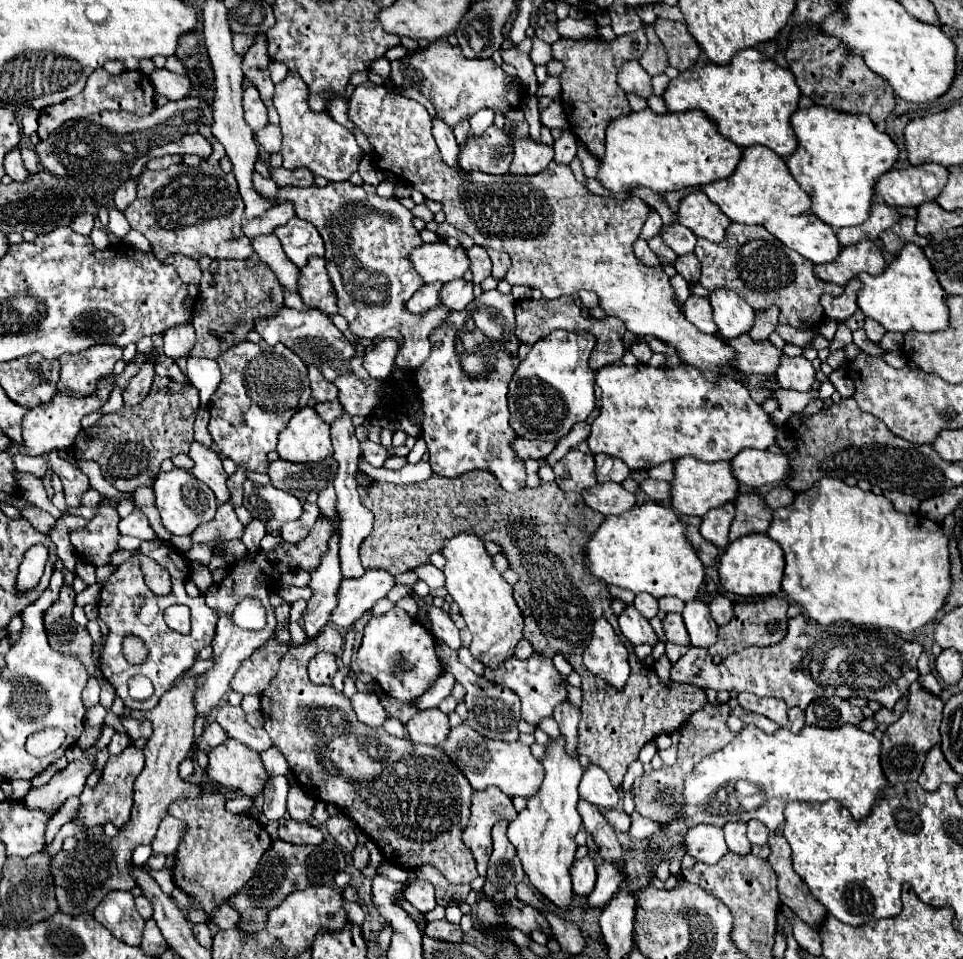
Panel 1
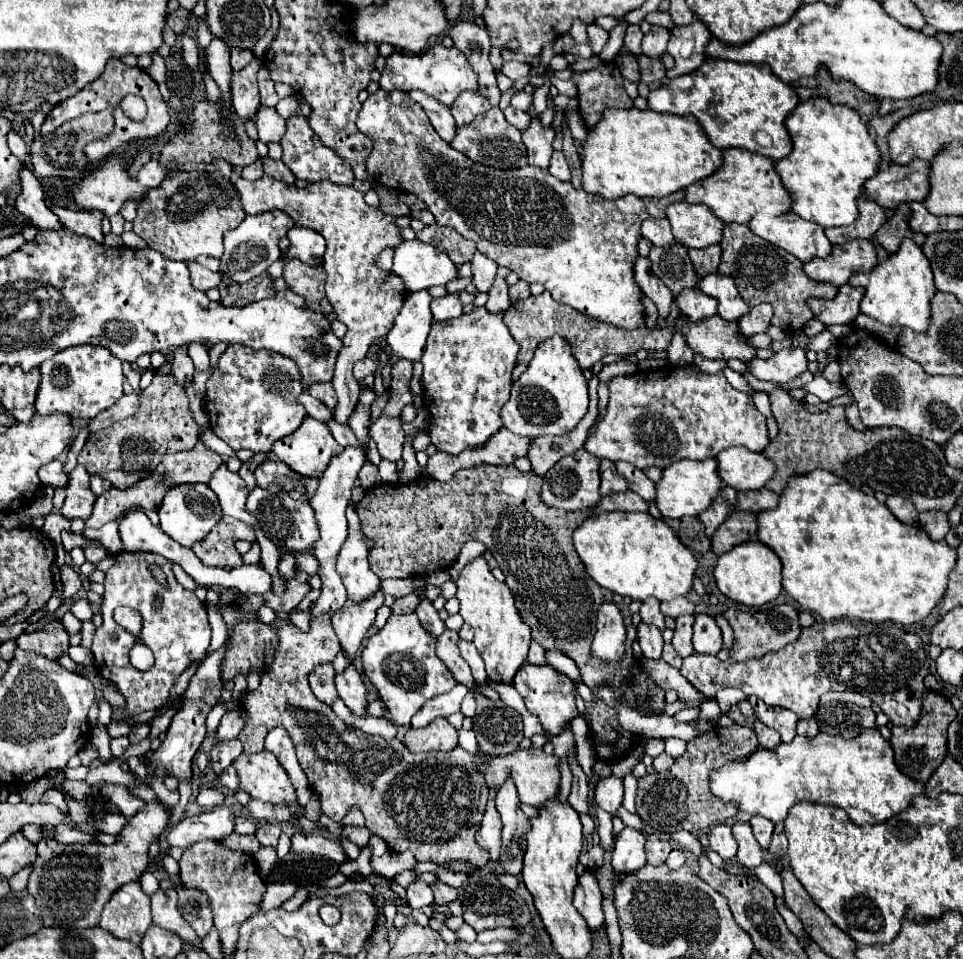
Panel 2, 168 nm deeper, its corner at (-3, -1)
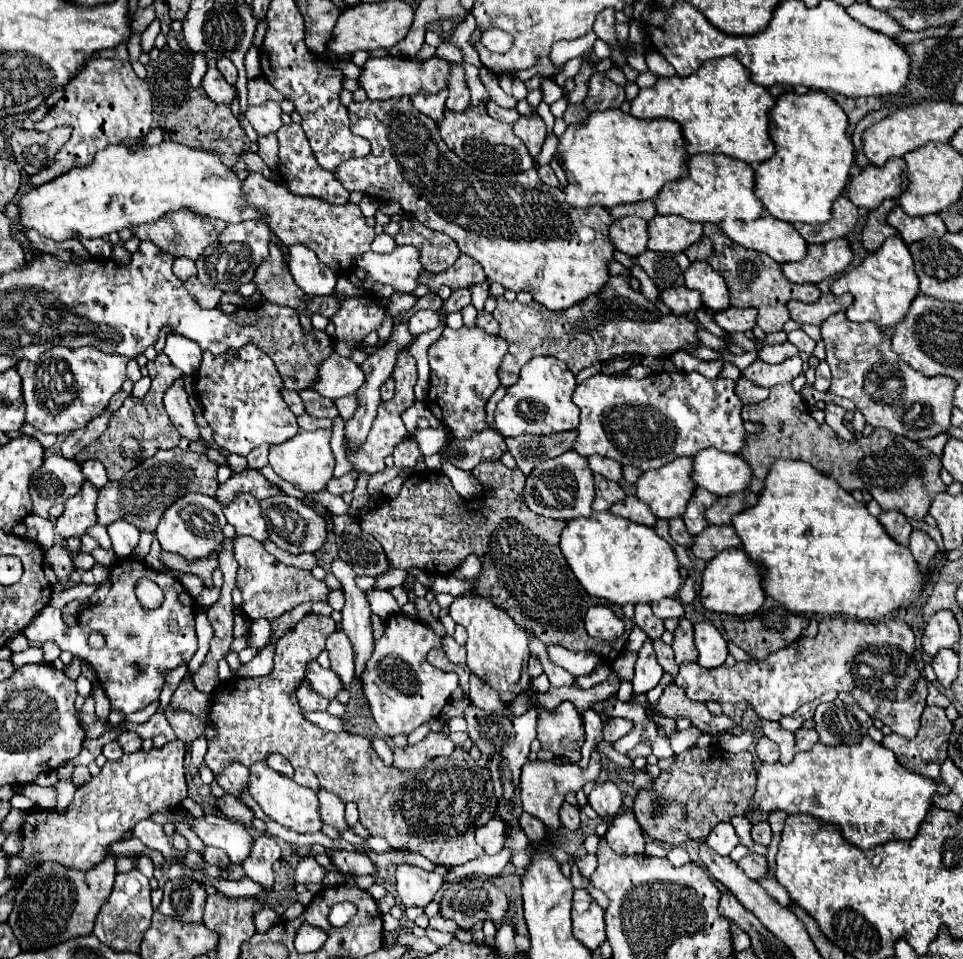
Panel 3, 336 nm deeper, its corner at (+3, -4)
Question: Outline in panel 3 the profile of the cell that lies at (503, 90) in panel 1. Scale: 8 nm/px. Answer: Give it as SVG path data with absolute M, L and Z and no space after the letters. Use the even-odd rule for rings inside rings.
M370 58L360 76L360 86L366 90L370 100L388 100L398 96L414 96L416 92L442 92L448 88L448 76L452 72L452 64L444 58L430 58L430 60L412 60L412 58Z

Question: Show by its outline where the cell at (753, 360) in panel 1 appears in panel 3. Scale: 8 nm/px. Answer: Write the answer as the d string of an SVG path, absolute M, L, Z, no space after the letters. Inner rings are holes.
M610 276L606 288L598 296L590 296L574 308L552 312L540 302L530 304L506 302L498 298L498 306L492 312L500 324L500 336L508 342L508 354L500 364L500 382L504 388L516 382L520 368L532 356L554 356L570 368L576 376L580 370L594 362L608 362L616 356L656 356L668 358L678 350L694 348L700 344L698 324L686 316L662 314L650 300L630 288L628 276Z

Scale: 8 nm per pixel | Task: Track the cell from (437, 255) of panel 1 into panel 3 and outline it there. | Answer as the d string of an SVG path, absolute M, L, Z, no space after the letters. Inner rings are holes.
M396 246L390 254L366 252L364 258L356 260L356 266L368 272L366 288L382 282L404 294L412 294L418 288L418 278L424 270L420 252L414 246Z

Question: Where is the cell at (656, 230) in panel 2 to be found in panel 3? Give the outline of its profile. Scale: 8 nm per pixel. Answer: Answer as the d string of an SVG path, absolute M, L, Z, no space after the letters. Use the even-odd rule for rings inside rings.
M638 216L618 218L610 226L610 240L614 242L616 250L636 258L648 248L648 222Z

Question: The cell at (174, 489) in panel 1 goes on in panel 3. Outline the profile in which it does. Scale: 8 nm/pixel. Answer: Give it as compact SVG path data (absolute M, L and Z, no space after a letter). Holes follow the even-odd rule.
M190 492L188 496L182 496L176 500L160 518L160 524L156 528L158 542L162 550L182 554L188 560L208 556L212 550L220 550L222 544L222 526L226 526L226 518L220 510L220 504L216 498L206 496L206 494L194 494Z

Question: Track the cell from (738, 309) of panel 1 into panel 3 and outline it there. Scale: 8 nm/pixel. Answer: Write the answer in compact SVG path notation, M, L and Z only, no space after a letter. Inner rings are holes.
M692 262L686 270L686 286L698 290L702 294L702 302L706 308L714 312L722 312L730 308L730 292L724 278L710 268L708 262Z

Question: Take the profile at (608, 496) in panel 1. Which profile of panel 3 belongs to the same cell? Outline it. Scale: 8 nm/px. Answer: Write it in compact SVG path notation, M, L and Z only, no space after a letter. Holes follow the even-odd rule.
M626 496L624 500L612 504L610 512L616 514L616 516L622 516L626 520L638 522L638 524L646 524L646 526L654 526L656 524L656 516L636 496Z

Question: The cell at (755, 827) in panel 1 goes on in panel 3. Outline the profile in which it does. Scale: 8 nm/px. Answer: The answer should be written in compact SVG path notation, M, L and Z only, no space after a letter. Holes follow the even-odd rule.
M758 822L758 824L754 824L754 826L752 826L752 838L754 838L754 842L768 846L770 840L772 840L770 824L768 824L768 822Z

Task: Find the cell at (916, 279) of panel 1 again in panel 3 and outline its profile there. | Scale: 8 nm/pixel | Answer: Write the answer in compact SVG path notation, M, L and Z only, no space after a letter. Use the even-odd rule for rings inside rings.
M894 236L888 238L878 252L868 254L860 266L836 278L832 282L832 294L840 296L844 292L850 292L854 296L854 304L846 310L848 320L874 322L876 326L894 326L906 318L912 300L920 292L918 286L920 282L914 272L914 260L908 252L908 246L904 244L902 238Z

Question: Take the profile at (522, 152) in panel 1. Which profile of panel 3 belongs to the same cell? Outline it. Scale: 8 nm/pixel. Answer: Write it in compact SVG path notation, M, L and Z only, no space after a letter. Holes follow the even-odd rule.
M522 116L518 120L518 124L514 124L514 134L518 138L522 138L522 142L526 144L530 156L534 158L534 162L538 162L538 154L542 150L544 138L546 138L546 124L544 124L544 120L540 116L534 116L534 118Z

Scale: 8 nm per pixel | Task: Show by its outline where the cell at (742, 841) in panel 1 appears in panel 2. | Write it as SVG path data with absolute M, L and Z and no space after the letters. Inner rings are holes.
M738 821L732 825L732 831L734 831L734 837L738 841L738 853L736 853L738 861L748 869L758 867L764 861L764 849L754 839L752 827L748 823Z

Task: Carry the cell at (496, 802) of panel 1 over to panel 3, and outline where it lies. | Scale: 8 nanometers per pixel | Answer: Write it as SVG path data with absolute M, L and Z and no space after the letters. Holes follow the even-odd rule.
M492 818L476 830L476 842L484 848L486 854L498 854L504 848L504 832L506 826L498 818Z

